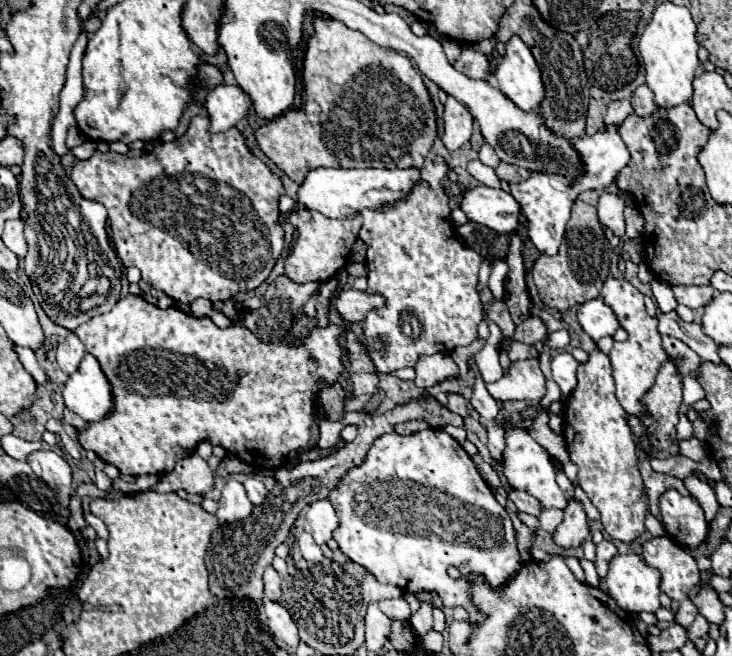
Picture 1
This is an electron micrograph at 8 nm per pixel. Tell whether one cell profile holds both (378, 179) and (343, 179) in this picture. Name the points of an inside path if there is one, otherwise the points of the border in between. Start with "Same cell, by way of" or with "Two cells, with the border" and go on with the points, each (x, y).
Same cell, by way of (352, 189)

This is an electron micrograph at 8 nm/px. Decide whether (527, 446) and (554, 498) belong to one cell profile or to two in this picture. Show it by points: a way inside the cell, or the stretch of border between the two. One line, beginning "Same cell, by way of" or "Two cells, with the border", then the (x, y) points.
Same cell, by way of (533, 458), (544, 473)

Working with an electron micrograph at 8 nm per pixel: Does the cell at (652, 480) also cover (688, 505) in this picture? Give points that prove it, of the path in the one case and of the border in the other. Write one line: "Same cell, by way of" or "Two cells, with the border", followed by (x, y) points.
Two cells, with the border (661, 521), (659, 499), (660, 496), (664, 492), (666, 492), (666, 490), (676, 489), (680, 492), (680, 494), (684, 496), (690, 495)

